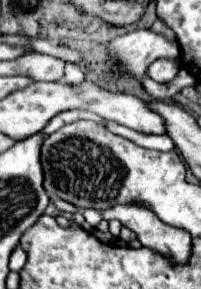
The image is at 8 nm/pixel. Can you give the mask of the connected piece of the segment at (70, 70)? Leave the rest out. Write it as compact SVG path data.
M67 63L63 83L67 83L67 85L81 85L81 81L83 81L82 70L75 64Z

